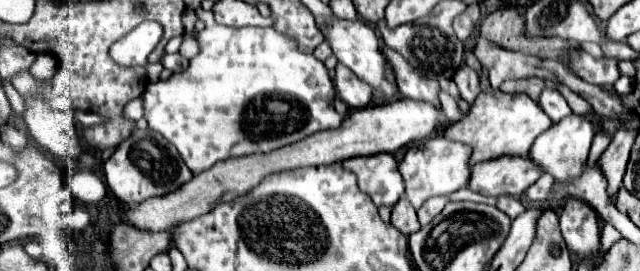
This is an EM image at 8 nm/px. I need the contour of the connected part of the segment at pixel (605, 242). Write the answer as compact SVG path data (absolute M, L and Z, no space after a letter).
M605 223L601 234L601 252L607 252L610 247L620 238L620 233L611 224Z

